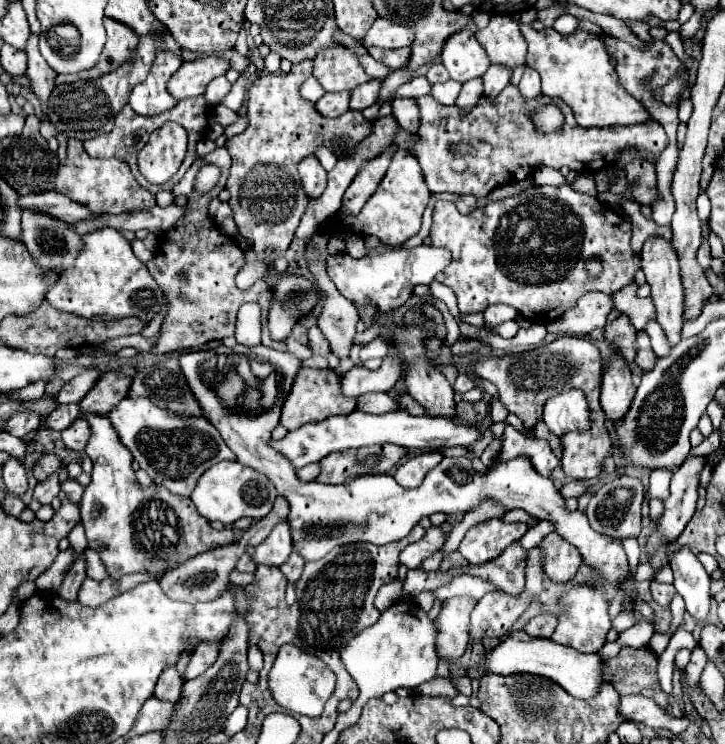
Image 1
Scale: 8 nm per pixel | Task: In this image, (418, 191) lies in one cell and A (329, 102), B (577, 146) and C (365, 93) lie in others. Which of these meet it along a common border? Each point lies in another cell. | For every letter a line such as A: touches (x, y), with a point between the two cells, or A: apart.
A: apart
B: touches (422, 172)
C: apart

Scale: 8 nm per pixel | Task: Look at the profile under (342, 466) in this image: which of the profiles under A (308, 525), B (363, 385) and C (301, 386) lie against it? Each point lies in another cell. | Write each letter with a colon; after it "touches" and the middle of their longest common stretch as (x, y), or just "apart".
A: touches (351, 478)
B: apart
C: apart

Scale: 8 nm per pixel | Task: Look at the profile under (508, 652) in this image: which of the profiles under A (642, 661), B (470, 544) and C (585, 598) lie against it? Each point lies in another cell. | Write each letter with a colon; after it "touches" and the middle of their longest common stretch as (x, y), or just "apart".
A: touches (603, 671)
B: apart
C: touches (571, 647)

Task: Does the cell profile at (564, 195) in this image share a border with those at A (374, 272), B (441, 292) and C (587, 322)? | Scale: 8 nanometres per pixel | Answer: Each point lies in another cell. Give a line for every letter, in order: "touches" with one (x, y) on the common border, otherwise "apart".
A: touches (449, 257)
B: touches (453, 293)
C: touches (576, 303)

